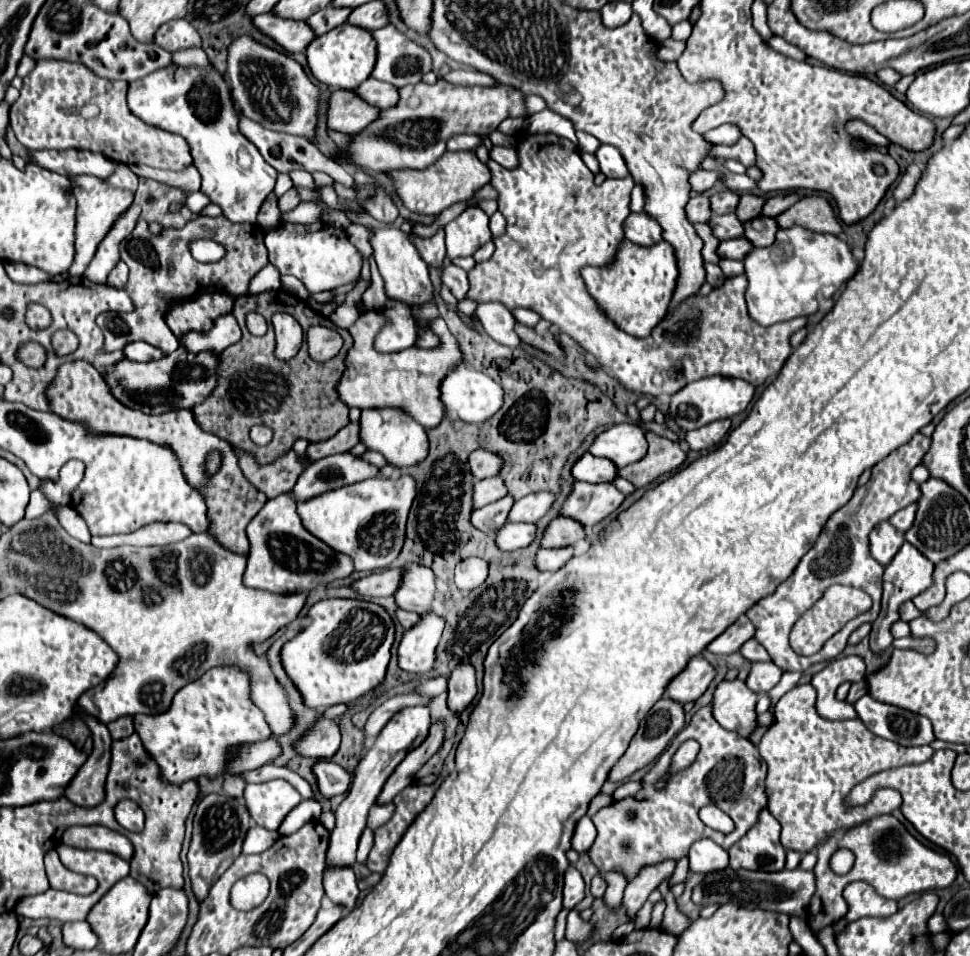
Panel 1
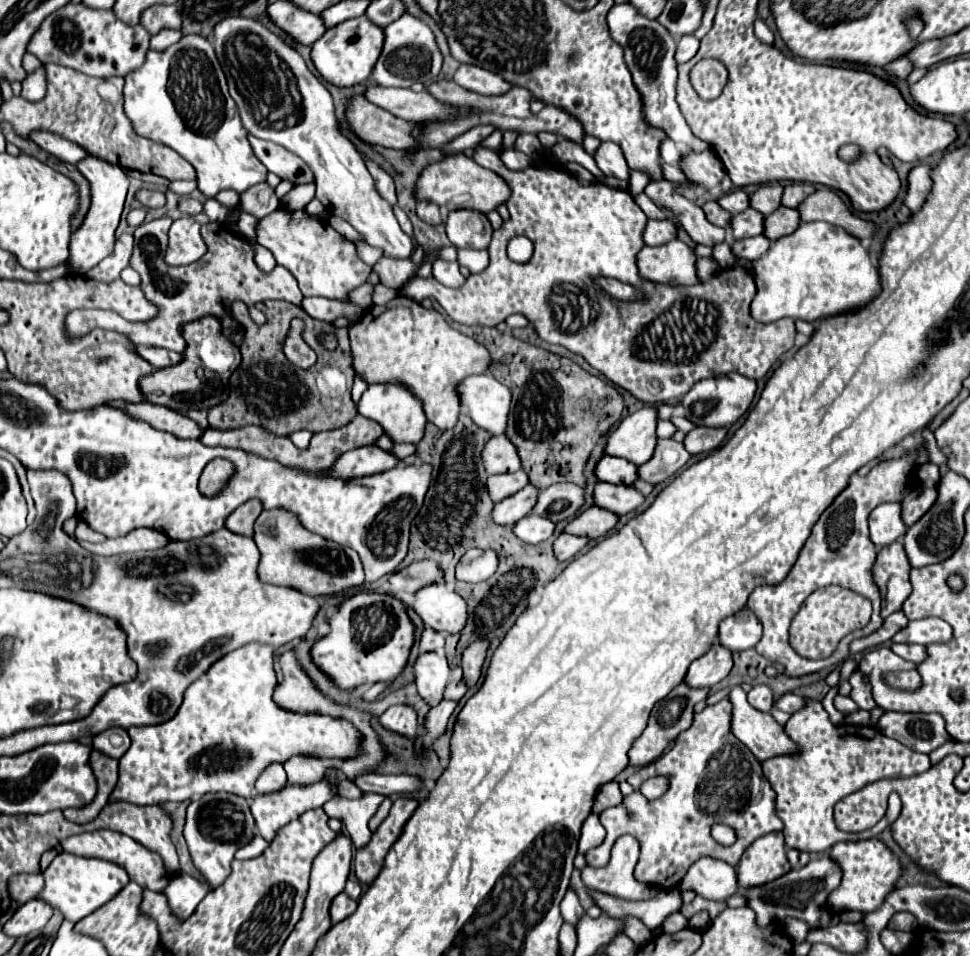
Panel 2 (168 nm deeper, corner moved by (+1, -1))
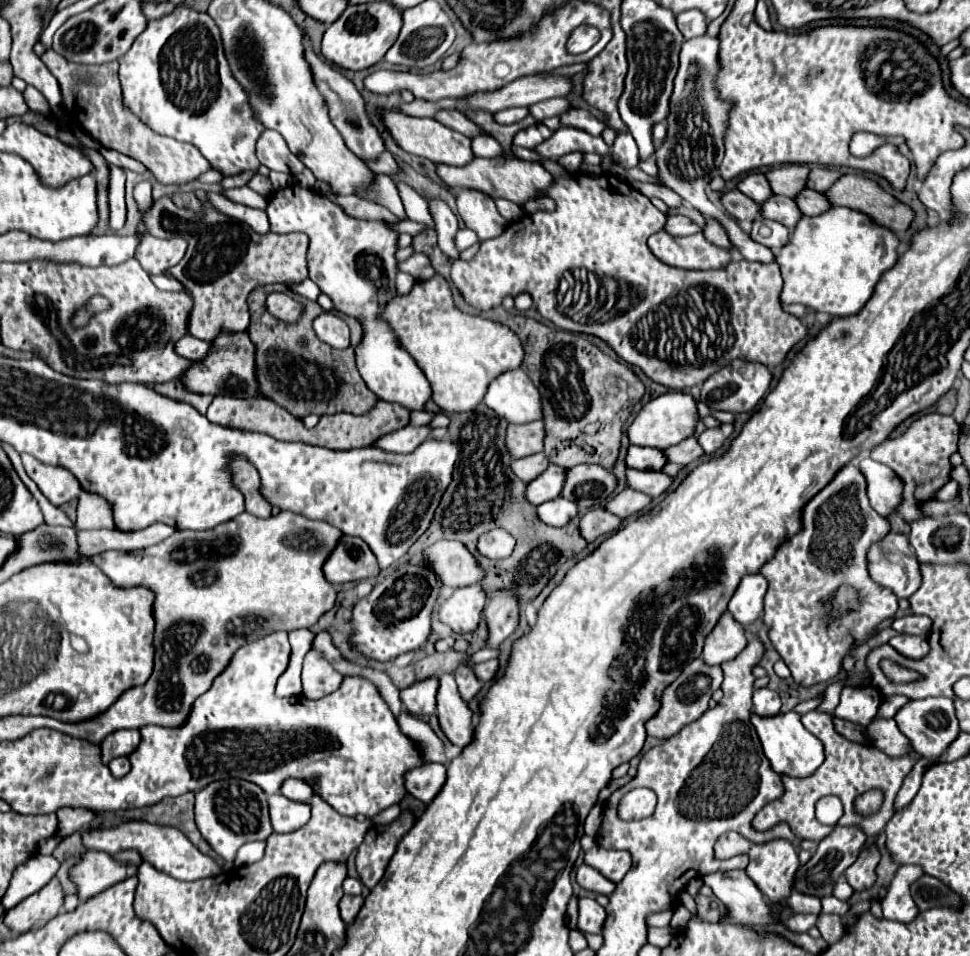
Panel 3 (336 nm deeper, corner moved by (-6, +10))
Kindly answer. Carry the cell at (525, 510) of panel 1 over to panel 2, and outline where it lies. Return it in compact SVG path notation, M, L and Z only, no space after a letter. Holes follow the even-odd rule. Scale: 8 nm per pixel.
M556 483L538 493L538 501L532 507L530 515L546 517L554 523L570 519L582 505L584 489L572 483Z

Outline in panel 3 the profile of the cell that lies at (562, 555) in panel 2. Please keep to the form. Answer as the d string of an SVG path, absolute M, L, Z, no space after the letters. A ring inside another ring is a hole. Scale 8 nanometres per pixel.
M597 508L597 510L587 512L581 518L581 534L589 542L593 542L593 540L597 540L603 534L615 532L621 526L621 522L623 520L619 516L615 516L615 514L611 514L607 508Z

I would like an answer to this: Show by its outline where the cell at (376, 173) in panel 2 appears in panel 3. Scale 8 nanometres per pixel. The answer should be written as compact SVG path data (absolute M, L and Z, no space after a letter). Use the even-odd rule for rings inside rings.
M303 32L303 48L305 48L305 60L313 72L313 84L317 84L317 90L321 92L323 100L325 100L325 106L329 110L329 118L333 122L333 126L339 130L339 134L343 136L347 148L351 148L353 154L357 154L359 158L377 158L385 146L383 146L383 138L379 134L379 130L373 126L371 118L367 116L367 110L365 110L365 100L363 96L359 94L359 90L355 88L355 84L345 78L337 68L333 68L331 64L323 62L315 52L313 52L313 46L311 46L311 40L309 36Z

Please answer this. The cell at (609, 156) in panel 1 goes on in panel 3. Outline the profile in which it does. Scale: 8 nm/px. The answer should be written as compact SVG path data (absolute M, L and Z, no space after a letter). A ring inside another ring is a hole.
M619 132L611 154L613 162L617 162L623 168L633 168L639 164L639 148L629 132Z

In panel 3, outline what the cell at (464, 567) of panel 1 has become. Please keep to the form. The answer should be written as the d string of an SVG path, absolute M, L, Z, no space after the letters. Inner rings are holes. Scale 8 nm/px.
M503 528L485 532L477 542L477 550L491 560L507 558L513 552L513 548L515 548L515 538Z

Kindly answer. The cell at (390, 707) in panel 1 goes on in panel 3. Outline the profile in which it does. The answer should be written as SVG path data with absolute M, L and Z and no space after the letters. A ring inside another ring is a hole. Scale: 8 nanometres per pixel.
M487 660L487 662L481 662L481 664L475 664L475 672L477 672L477 678L481 682L493 680L497 670L499 670L499 660Z

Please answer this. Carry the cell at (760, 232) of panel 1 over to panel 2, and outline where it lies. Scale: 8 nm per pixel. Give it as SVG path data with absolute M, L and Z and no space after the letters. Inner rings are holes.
M778 207L770 217L764 219L764 237L776 241L784 235L790 235L800 225L800 215L796 209Z

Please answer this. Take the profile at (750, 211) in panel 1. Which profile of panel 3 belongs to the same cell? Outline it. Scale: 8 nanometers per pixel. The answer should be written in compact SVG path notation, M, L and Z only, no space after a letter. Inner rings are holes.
M793 164L793 166L781 166L767 172L771 188L775 194L783 194L789 198L795 198L807 184L809 166L805 164Z

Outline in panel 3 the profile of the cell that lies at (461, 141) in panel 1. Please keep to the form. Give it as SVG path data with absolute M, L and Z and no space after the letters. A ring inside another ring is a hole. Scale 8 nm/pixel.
M507 108L507 110L501 110L495 114L495 120L499 124L513 124L513 122L519 122L523 120L525 116L529 116L529 110L527 108Z

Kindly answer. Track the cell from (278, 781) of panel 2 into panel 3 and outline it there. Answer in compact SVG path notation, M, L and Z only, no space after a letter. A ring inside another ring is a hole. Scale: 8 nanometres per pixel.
M287 780L283 786L281 786L281 794L293 802L303 802L303 804L309 804L311 802L311 796L313 796L313 790L301 782L301 780Z

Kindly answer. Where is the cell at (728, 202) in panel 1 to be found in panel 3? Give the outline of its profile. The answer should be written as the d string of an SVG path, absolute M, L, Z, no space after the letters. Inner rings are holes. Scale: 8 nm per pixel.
M753 172L753 174L747 174L739 186L737 186L741 192L745 192L745 196L751 196L753 200L757 200L757 204L763 204L773 192L771 192L771 186L769 186L769 180L765 174L759 174L759 172Z

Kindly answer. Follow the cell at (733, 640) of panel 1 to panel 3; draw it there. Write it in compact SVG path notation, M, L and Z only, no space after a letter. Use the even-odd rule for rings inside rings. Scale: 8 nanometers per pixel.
M749 574L737 586L731 602L729 612L735 620L743 626L753 624L763 614L763 596L767 592L767 580L763 574Z

